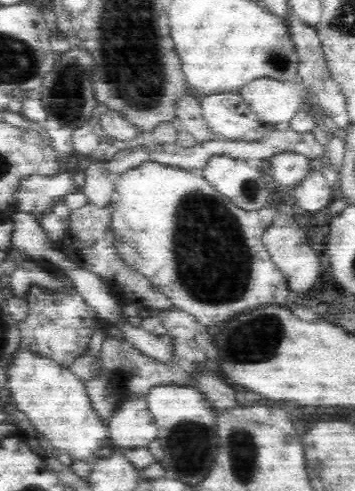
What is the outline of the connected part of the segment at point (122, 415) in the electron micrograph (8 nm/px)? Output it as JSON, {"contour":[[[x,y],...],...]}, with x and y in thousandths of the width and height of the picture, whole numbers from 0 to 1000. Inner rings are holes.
{"contour":[[[408,815],[358,821],[318,853],[313,888],[346,916],[408,914],[442,886],[445,872],[411,835]]]}

